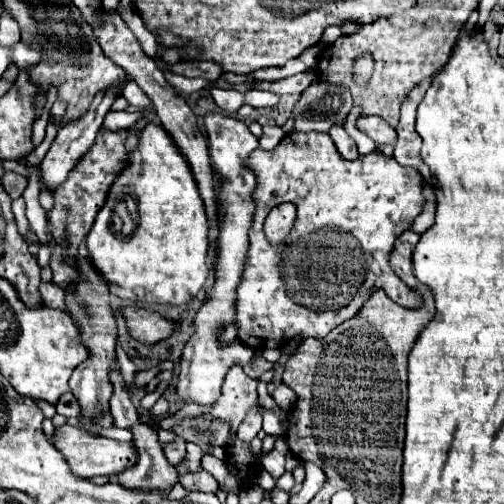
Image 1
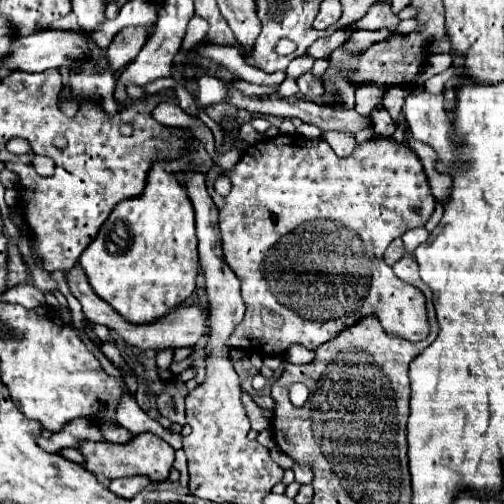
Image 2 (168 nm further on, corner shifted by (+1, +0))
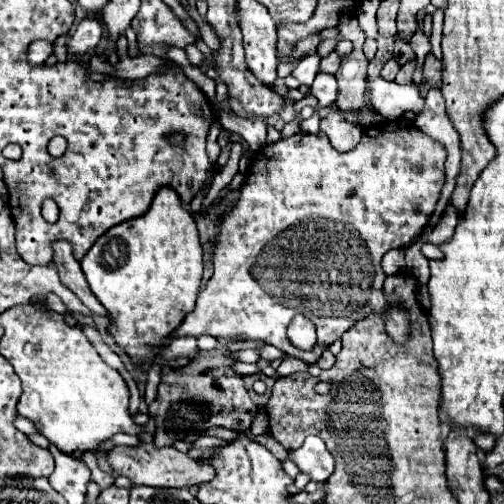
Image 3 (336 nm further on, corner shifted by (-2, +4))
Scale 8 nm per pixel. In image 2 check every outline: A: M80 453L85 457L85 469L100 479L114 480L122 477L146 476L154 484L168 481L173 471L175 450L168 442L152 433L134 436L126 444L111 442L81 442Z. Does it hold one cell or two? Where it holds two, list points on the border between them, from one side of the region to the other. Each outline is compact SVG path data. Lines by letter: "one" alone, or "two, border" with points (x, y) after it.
A: one

